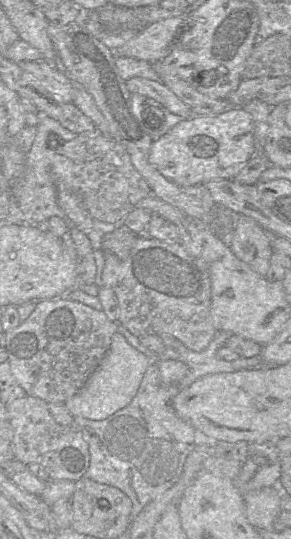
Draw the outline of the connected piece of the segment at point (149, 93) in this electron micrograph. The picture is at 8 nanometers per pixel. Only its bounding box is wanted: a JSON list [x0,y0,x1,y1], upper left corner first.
[126,77,192,118]

